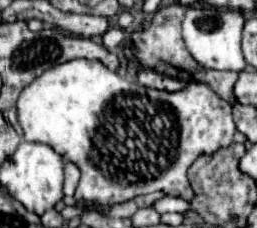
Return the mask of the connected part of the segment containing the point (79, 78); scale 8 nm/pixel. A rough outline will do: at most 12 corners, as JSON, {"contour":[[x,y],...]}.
{"contour":[[73,59],[21,91],[25,141],[79,167],[79,203],[191,201],[231,105]]}

